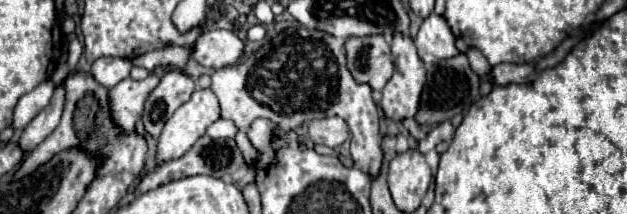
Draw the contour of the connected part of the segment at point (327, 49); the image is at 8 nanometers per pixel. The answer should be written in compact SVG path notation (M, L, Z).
M304 26L288 28L272 36L260 50L242 62L220 68L212 74L212 92L216 94L222 118L232 120L238 130L248 132L256 118L266 118L276 126L274 138L284 138L304 122L318 116L340 116L352 132L350 158L354 168L376 178L382 170L382 136L378 128L378 108L372 100L372 88L358 84L348 66L344 44L328 32Z

